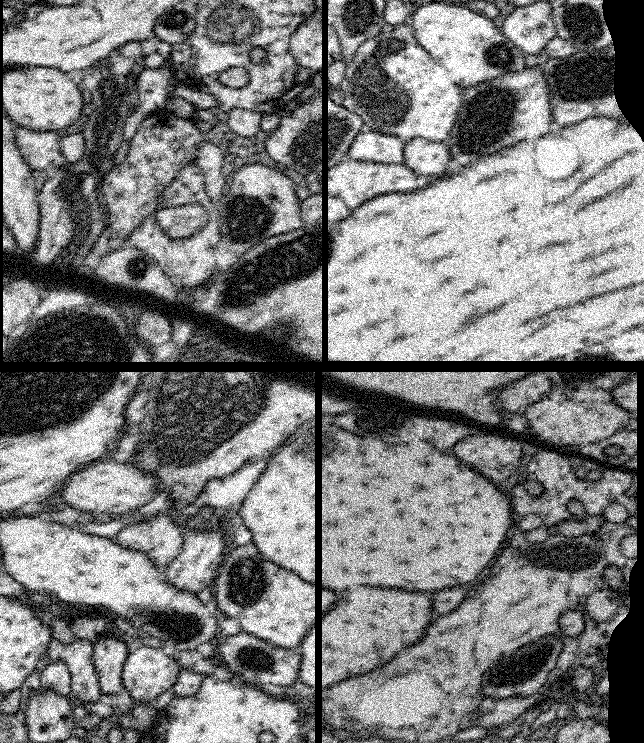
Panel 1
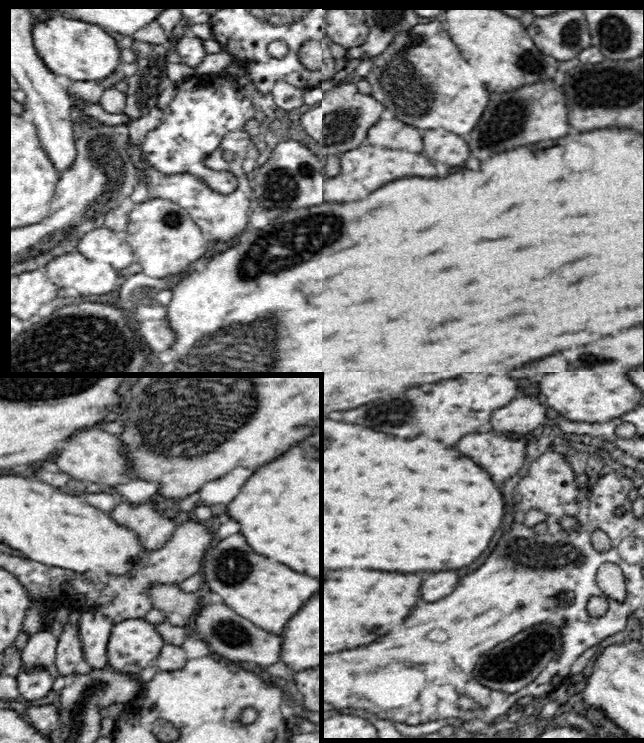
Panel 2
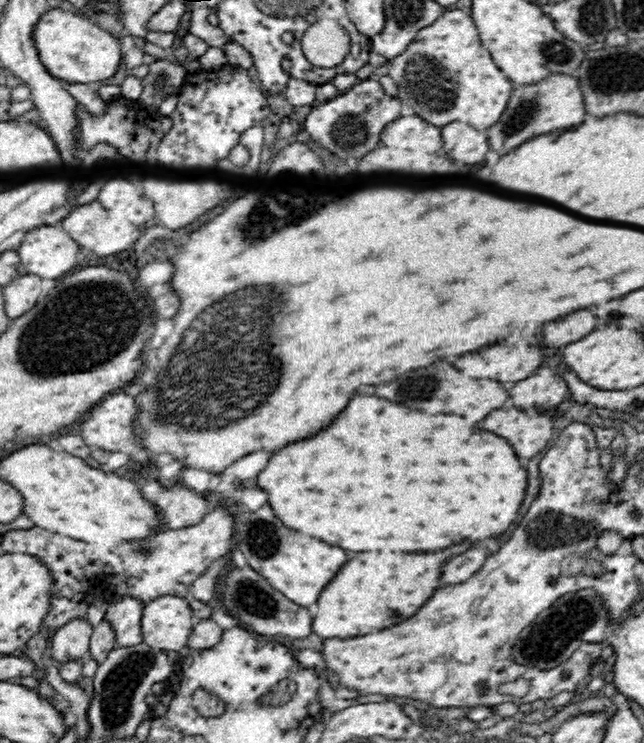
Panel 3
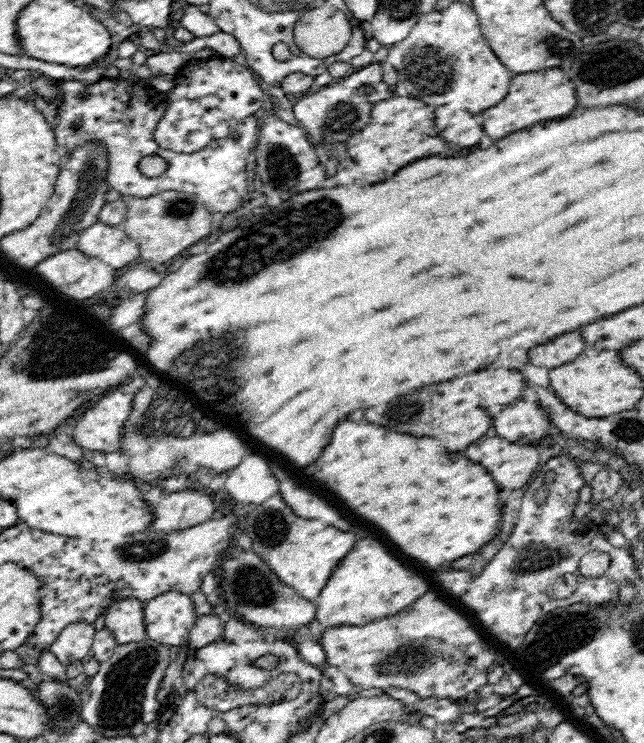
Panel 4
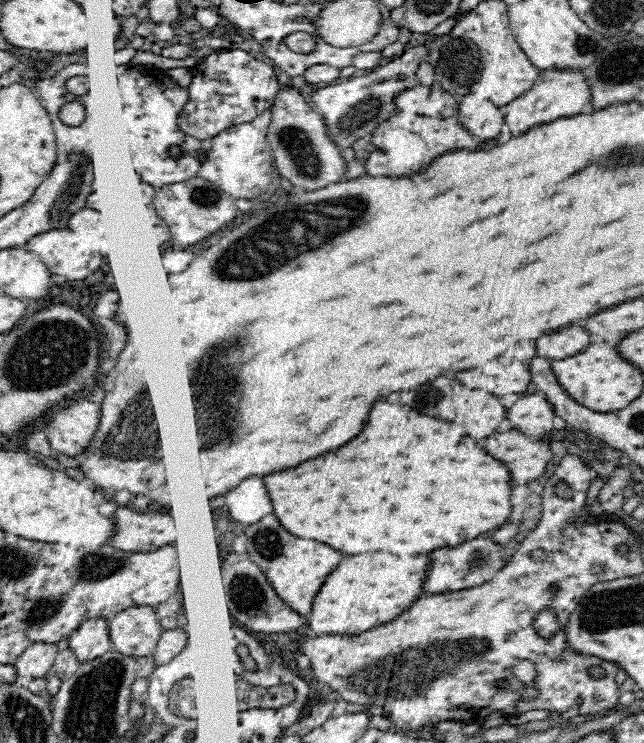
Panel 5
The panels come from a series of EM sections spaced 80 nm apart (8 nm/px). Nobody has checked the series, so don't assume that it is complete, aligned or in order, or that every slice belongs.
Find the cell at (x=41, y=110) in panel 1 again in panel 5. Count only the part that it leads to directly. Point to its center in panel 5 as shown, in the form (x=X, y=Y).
(x=43, y=18)

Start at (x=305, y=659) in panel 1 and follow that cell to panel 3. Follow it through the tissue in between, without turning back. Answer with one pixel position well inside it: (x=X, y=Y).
(x=373, y=592)

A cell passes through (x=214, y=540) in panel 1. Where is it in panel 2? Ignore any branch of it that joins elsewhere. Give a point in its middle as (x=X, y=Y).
(x=127, y=597)

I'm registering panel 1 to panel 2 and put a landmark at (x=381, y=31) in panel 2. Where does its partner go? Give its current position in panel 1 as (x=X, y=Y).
(x=350, y=42)

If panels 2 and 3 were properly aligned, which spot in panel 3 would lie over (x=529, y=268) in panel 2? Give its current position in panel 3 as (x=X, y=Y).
(x=560, y=221)

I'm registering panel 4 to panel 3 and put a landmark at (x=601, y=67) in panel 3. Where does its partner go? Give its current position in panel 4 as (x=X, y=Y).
(x=600, y=56)

